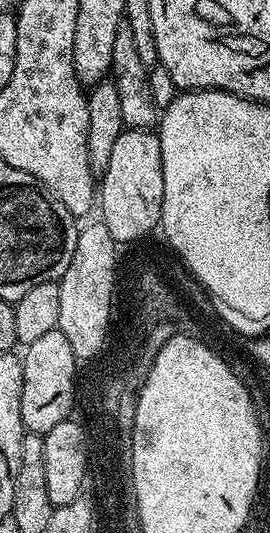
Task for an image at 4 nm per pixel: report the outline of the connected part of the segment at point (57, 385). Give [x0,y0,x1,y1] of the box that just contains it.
[20,327,74,434]

